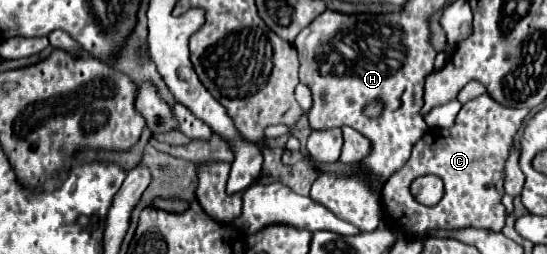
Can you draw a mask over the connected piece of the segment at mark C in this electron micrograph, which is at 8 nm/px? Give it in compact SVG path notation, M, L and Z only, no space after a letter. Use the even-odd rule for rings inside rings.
M483 93L481 97L471 99L469 103L465 103L455 119L455 125L449 129L429 129L425 133L425 137L421 137L421 141L417 141L417 145L413 147L413 153L409 157L409 161L397 169L397 173L393 173L393 177L389 177L389 181L385 181L383 185L383 195L381 195L381 207L383 207L383 215L387 219L391 219L393 225L399 227L409 227L417 233L425 233L427 229L461 229L461 227L481 227L481 229L493 229L493 231L501 231L501 227L505 225L505 207L501 203L501 195L503 195L503 179L505 179L505 159L509 155L509 149L513 145L513 137L517 133L517 129L523 123L523 117L529 113L529 109L513 109L513 107L505 107L499 105L497 101L493 101L487 93ZM433 173L437 177L443 179L445 183L445 195L443 199L433 205L421 205L413 199L413 195L409 193L409 185L415 177Z

